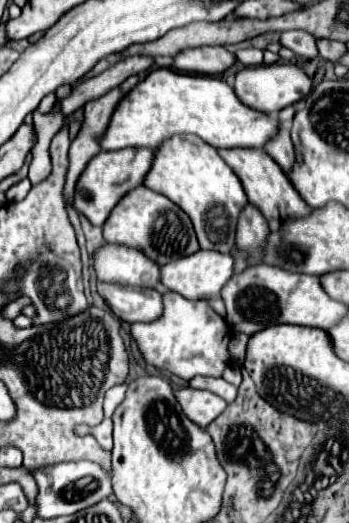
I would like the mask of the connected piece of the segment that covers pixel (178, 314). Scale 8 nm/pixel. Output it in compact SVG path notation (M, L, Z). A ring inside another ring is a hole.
M167 291L163 295L163 315L151 323L133 323L131 325L131 337L135 339L145 363L157 367L157 369L167 369L169 373L189 381L195 375L205 375L205 377L221 377L221 373L225 371L227 363L229 363L229 339L231 339L231 329L225 323L225 319L221 319L207 301L191 301L181 297L179 293Z

